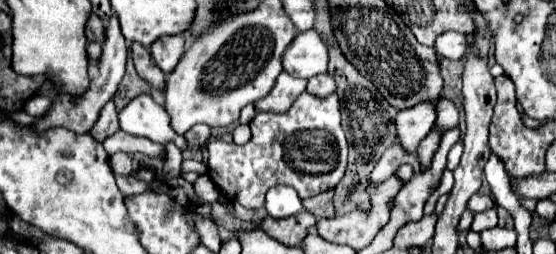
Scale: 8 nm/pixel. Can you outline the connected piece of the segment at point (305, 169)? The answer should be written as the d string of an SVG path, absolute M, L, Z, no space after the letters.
M303 92L283 114L259 112L251 122L251 134L253 138L243 146L233 142L223 142L223 140L211 140L207 144L207 152L209 152L207 166L209 166L211 180L229 200L237 200L245 208L251 210L261 208L265 192L277 184L293 186L299 198L309 198L325 190L333 190L341 182L347 170L347 140L341 128L341 104L335 92L325 98Z

